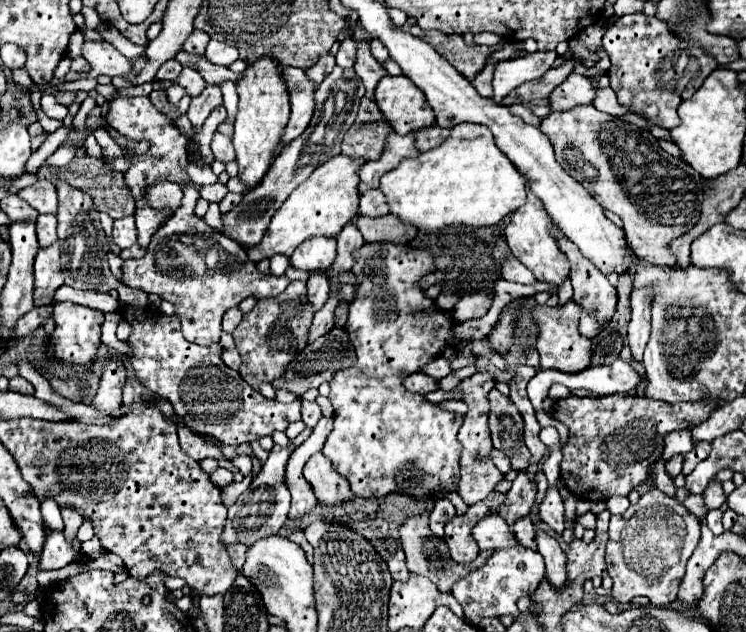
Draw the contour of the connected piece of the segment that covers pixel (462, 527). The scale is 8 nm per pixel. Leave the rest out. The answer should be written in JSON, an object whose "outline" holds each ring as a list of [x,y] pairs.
{"outline":[[[492,491],[486,499],[470,506],[464,515],[454,515],[446,523],[444,541],[448,543],[450,555],[456,563],[470,563],[472,559],[478,557],[480,549],[478,549],[478,543],[472,537],[472,529],[484,517],[496,513],[505,499],[506,494]]]}

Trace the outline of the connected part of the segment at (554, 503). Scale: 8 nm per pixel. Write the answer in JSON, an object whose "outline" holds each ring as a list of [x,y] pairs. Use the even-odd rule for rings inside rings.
{"outline":[[[548,487],[538,513],[540,513],[540,519],[546,521],[556,533],[564,531],[564,505],[562,505],[562,497],[558,493],[558,487]]]}

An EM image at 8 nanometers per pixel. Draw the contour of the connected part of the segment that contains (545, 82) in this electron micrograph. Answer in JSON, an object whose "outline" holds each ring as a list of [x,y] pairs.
{"outline":[[[568,59],[568,61],[566,61],[564,65],[560,65],[560,67],[552,67],[552,69],[550,69],[548,73],[544,73],[540,79],[522,83],[518,89],[514,89],[514,91],[502,101],[502,105],[510,105],[516,95],[520,97],[522,103],[548,97],[562,81],[566,81],[566,77],[568,77],[568,75],[574,71],[574,67],[580,65],[580,63],[582,63],[582,61],[578,61],[578,59]]]}

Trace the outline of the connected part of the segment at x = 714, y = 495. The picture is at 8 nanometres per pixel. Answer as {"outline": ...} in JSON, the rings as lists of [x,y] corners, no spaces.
{"outline":[[[716,479],[710,481],[710,485],[708,485],[706,493],[704,493],[704,499],[706,499],[708,511],[710,511],[710,509],[718,509],[718,507],[726,501],[726,495],[724,495],[724,491],[722,491],[722,485],[720,485]]]}

